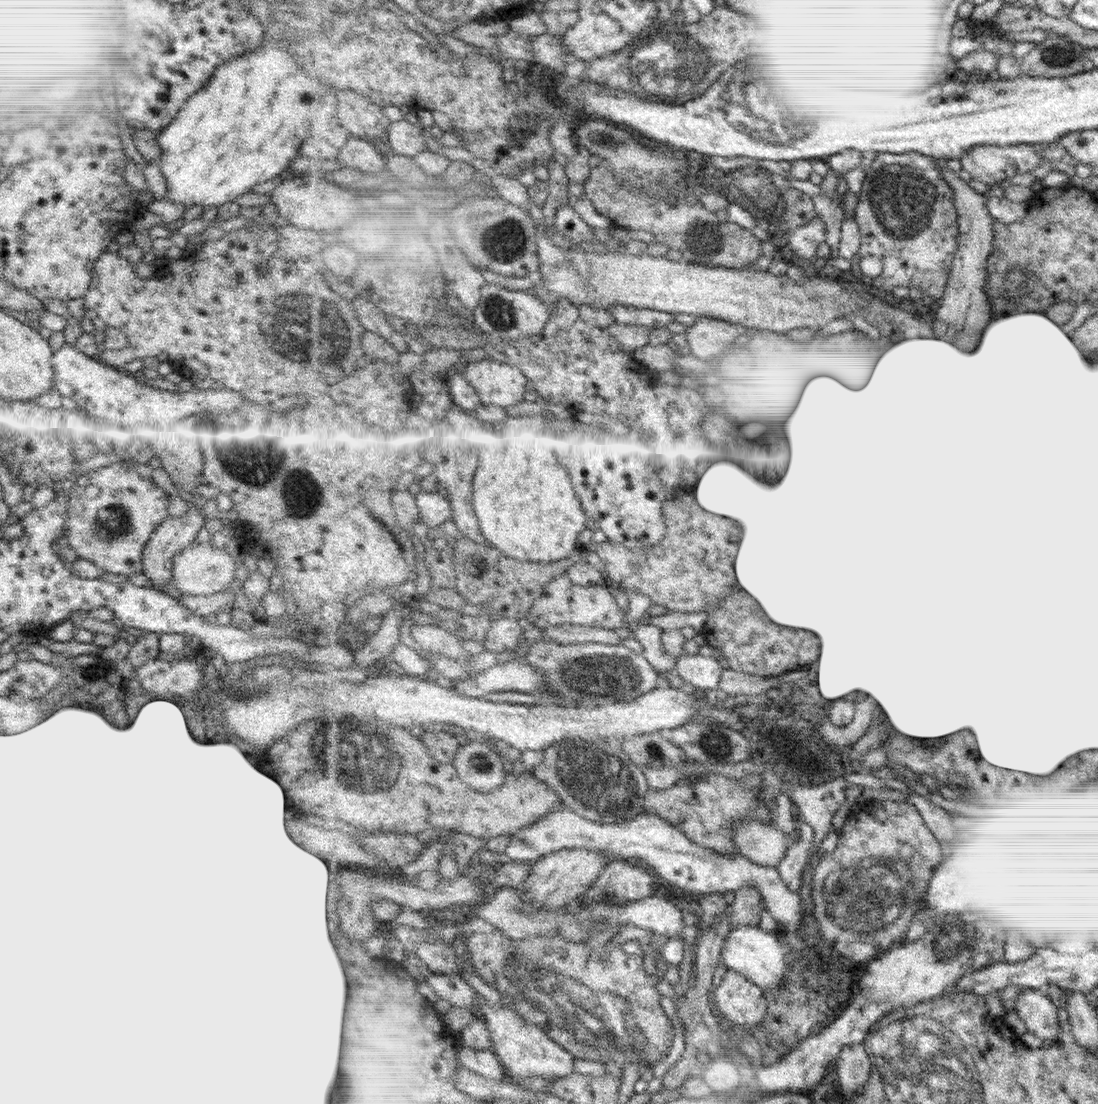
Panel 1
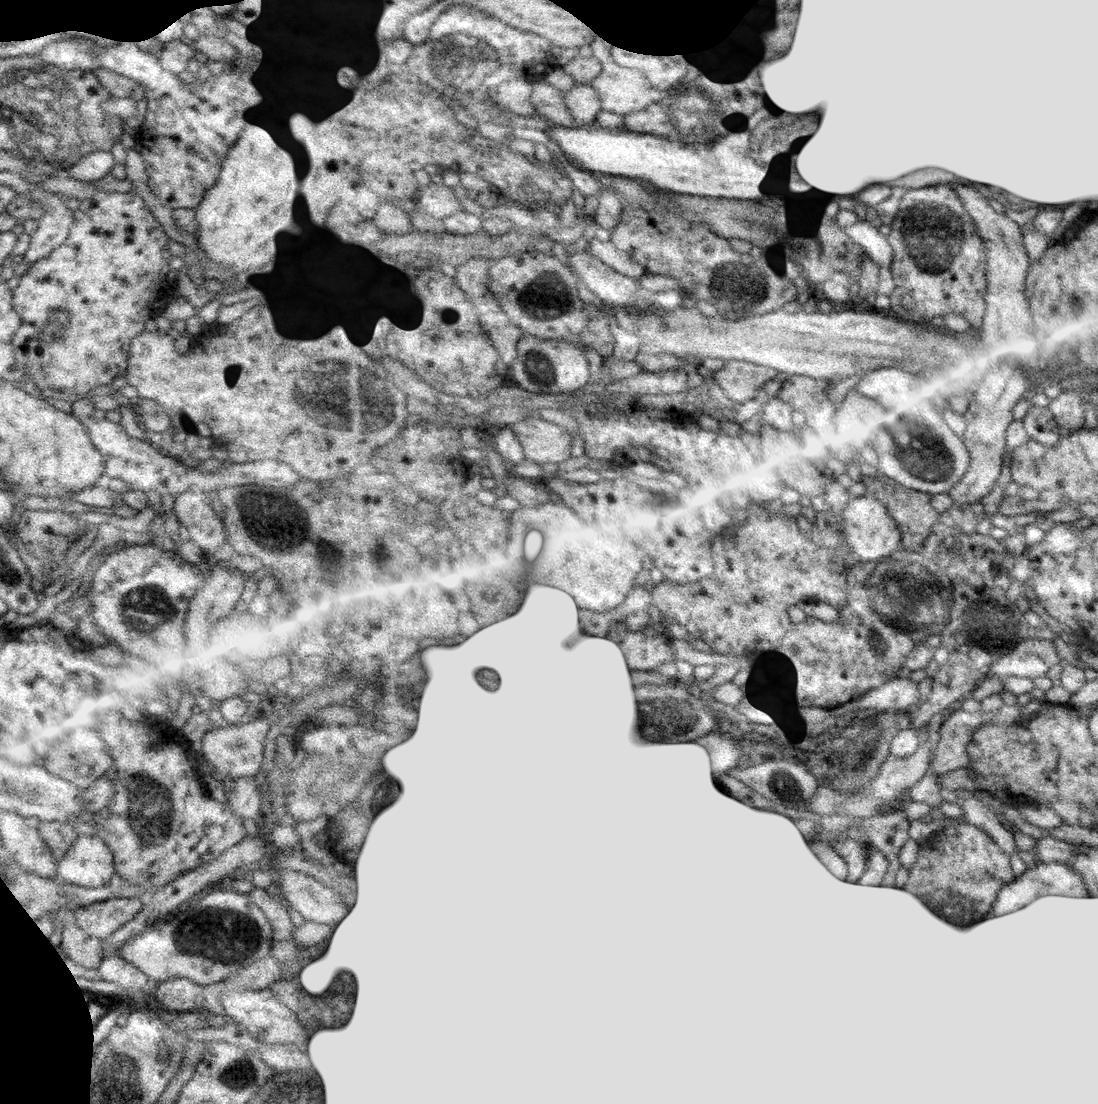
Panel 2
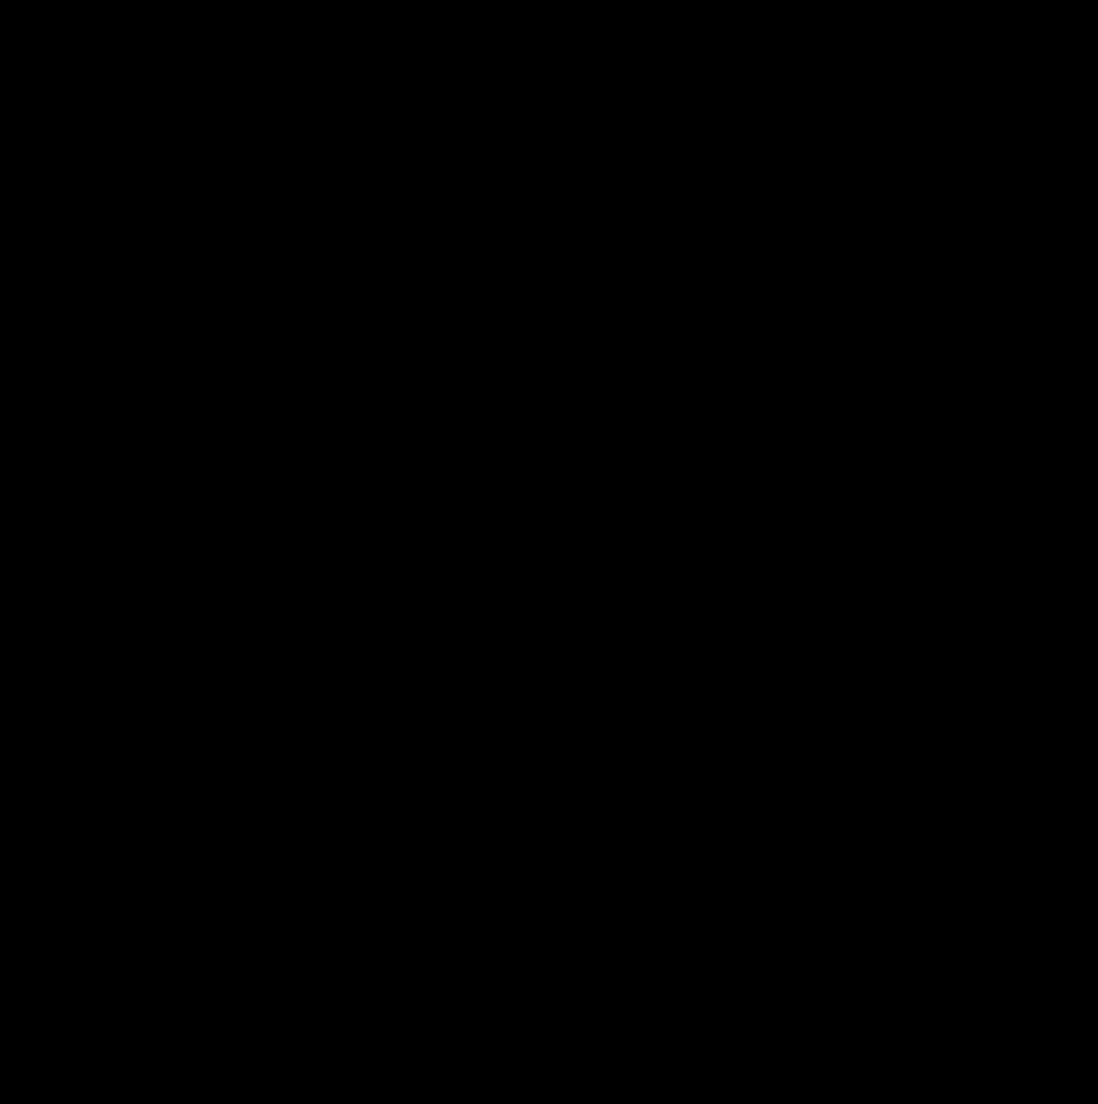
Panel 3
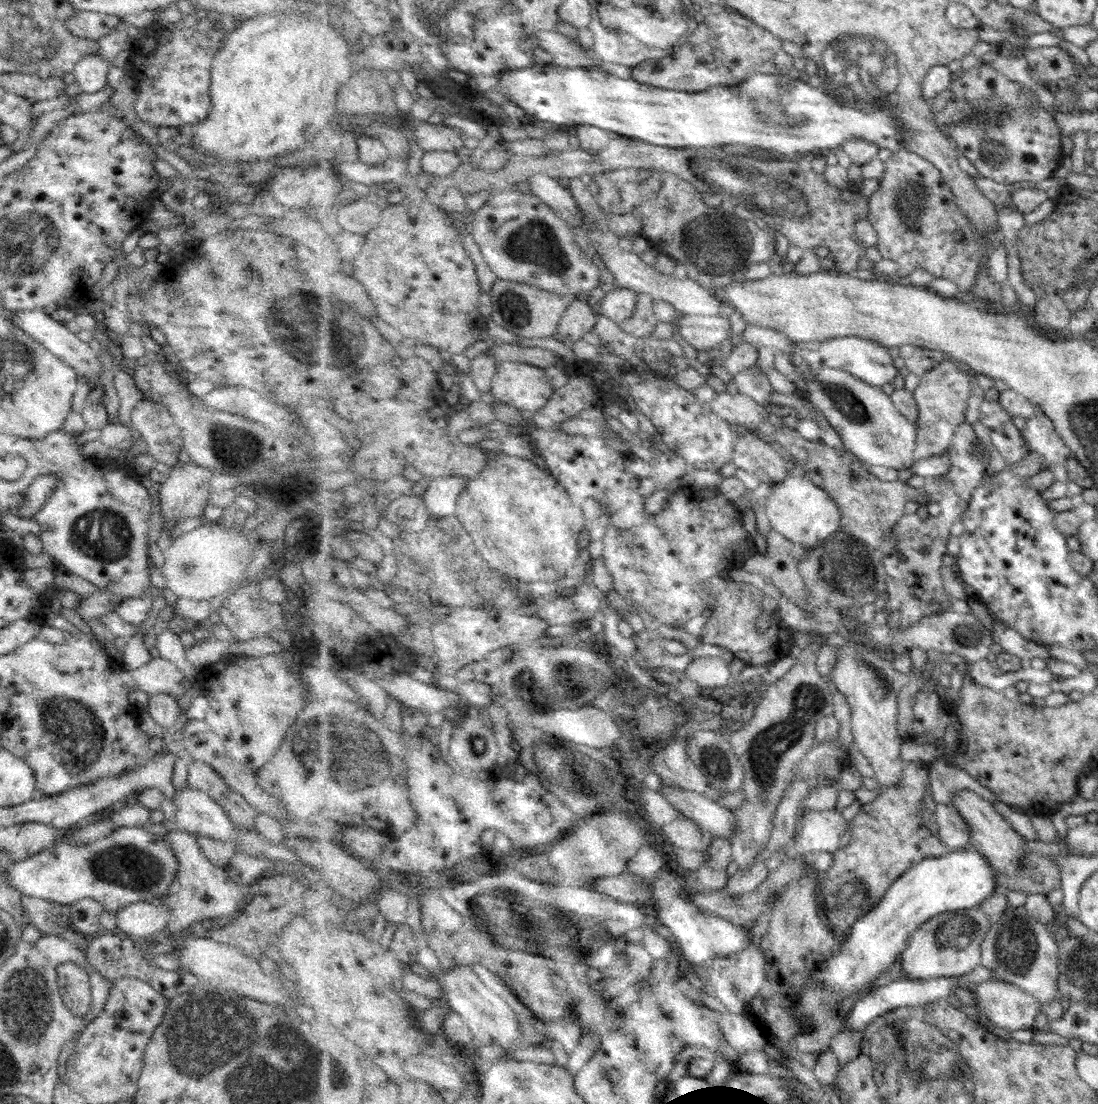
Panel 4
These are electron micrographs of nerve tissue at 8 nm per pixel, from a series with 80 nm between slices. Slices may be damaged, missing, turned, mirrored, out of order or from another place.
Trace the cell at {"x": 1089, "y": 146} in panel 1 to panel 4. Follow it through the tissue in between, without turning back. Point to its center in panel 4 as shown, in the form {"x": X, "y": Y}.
{"x": 1092, "y": 122}

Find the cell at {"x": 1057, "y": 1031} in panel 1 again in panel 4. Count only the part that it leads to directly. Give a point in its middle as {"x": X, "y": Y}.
{"x": 1011, "y": 1007}

